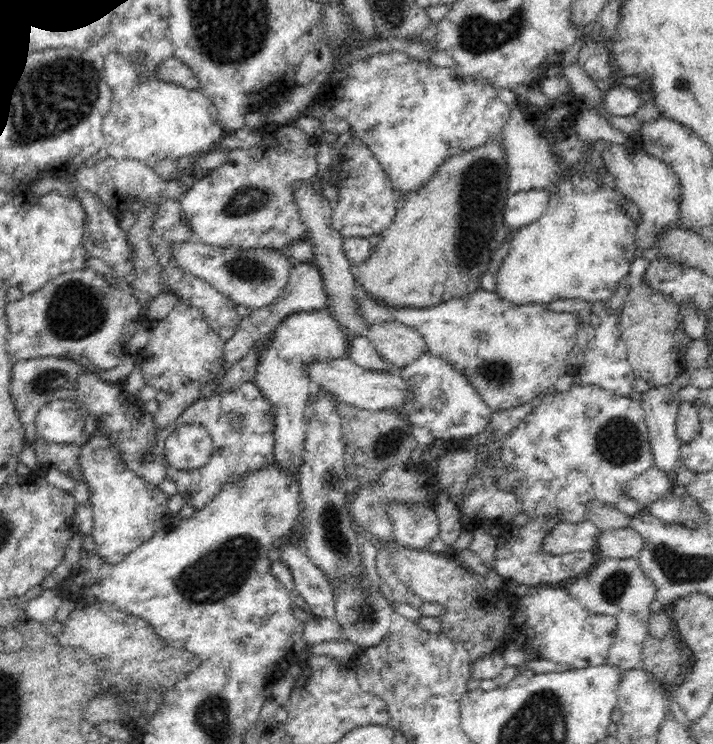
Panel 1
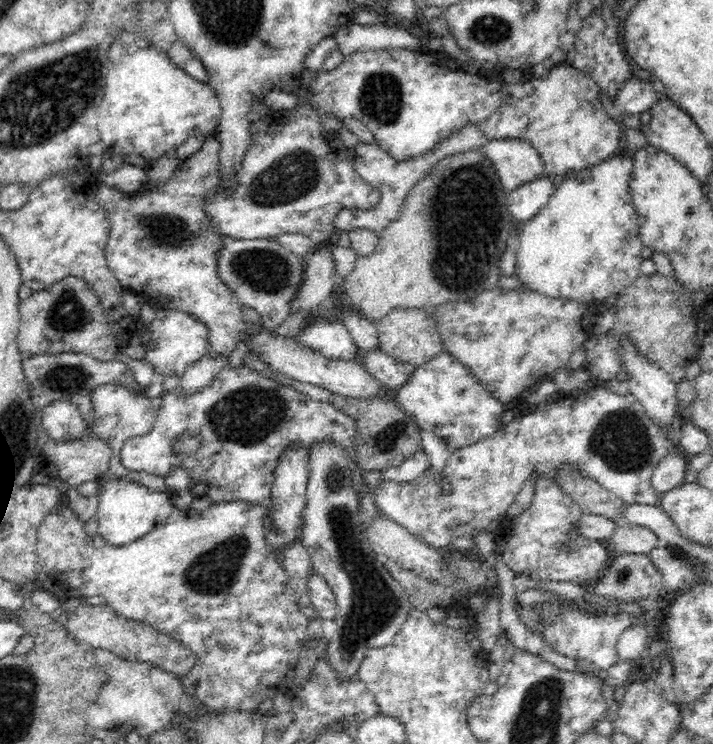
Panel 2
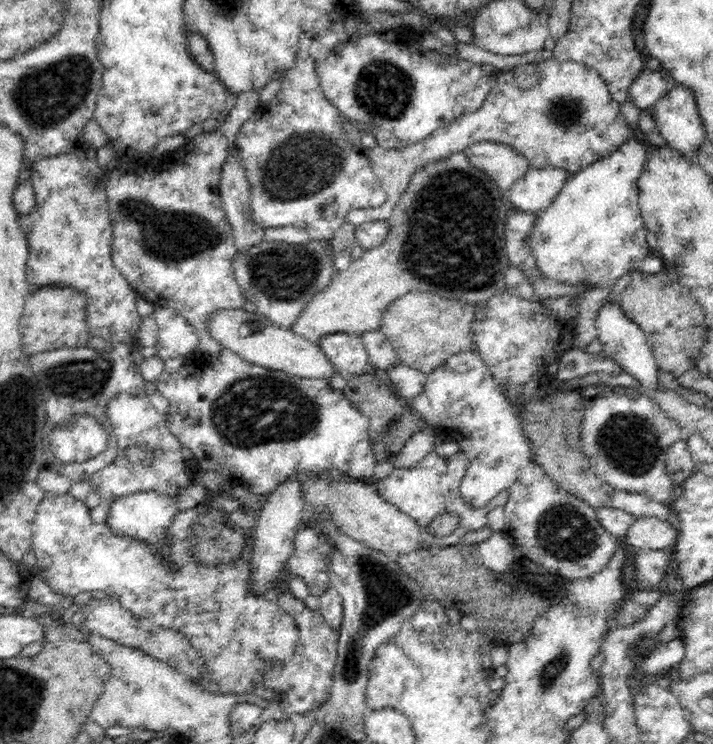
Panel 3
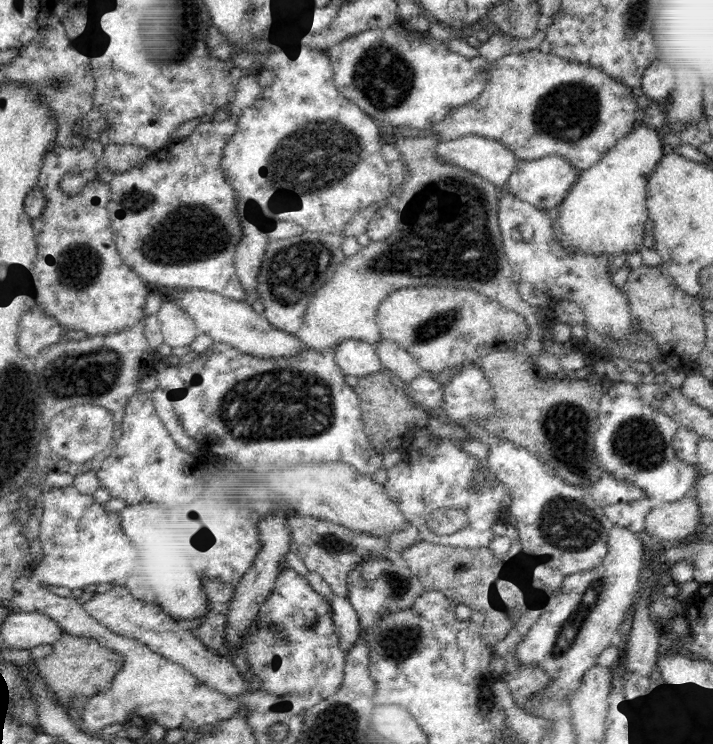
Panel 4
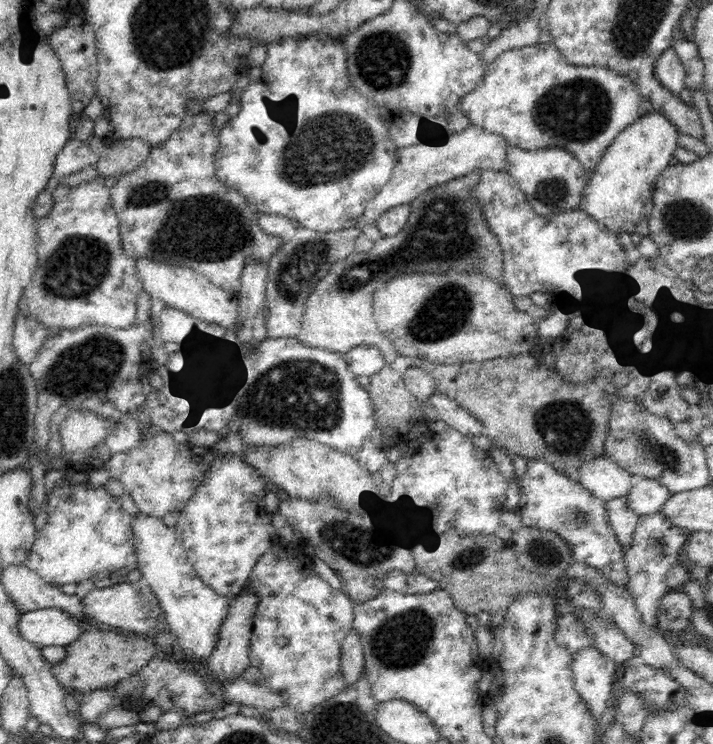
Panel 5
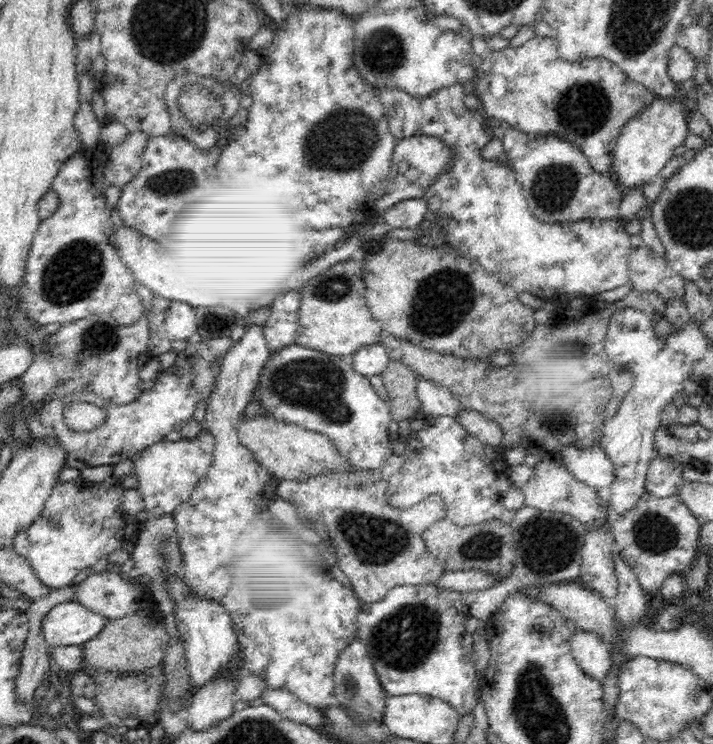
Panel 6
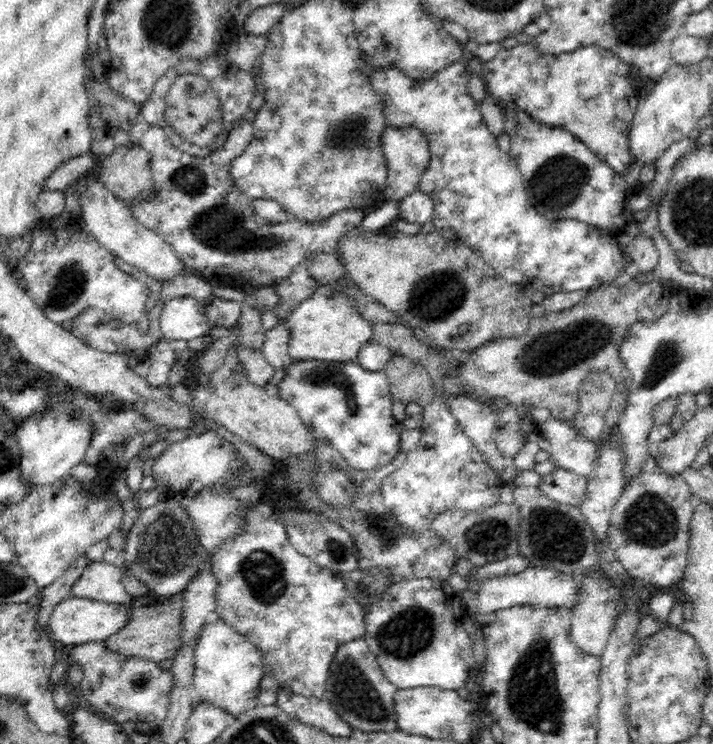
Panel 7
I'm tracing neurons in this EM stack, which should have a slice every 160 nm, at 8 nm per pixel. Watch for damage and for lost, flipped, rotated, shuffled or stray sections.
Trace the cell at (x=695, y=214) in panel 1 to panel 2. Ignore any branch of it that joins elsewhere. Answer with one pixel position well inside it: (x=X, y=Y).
(x=672, y=131)

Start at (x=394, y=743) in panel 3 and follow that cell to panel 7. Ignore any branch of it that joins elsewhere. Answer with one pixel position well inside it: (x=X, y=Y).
(x=440, y=714)

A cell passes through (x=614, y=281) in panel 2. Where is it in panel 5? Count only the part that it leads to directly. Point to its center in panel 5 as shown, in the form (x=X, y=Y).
(x=623, y=183)

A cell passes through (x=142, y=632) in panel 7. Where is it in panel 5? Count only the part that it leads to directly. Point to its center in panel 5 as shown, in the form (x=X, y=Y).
(x=103, y=657)

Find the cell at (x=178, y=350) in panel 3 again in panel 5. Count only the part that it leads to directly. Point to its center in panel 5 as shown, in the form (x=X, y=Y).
(x=177, y=326)

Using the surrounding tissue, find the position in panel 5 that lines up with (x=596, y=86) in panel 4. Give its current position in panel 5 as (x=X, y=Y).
(x=596, y=86)

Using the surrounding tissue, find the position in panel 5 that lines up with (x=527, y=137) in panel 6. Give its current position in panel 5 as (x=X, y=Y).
(x=527, y=137)

